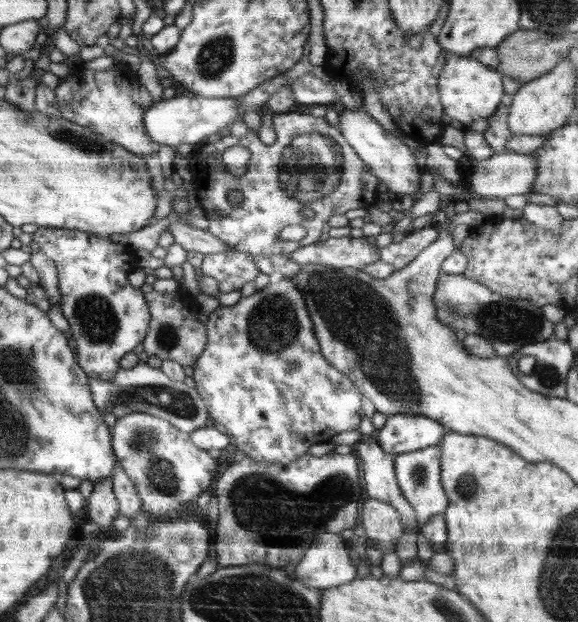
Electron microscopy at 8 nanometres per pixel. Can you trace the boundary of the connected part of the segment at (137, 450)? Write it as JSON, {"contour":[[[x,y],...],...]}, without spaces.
{"contour":[[[134,411],[116,420],[111,427],[112,448],[115,460],[124,469],[136,488],[142,503],[142,509],[151,519],[164,520],[184,513],[193,507],[198,495],[210,488],[212,476],[218,467],[217,459],[210,457],[205,450],[199,449],[190,440],[189,434],[180,431],[165,419],[155,415]]]}

